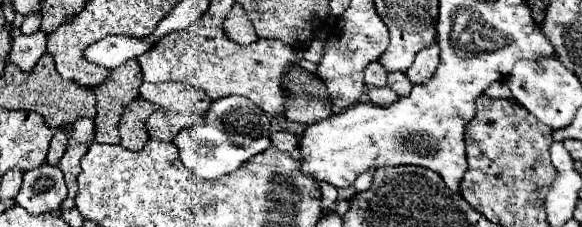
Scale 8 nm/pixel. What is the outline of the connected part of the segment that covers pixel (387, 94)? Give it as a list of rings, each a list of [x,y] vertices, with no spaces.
[[[386,86],[386,88],[380,88],[380,90],[370,90],[368,92],[368,98],[370,98],[370,102],[374,106],[386,108],[386,106],[392,106],[398,96],[396,96],[396,92],[390,86]]]

